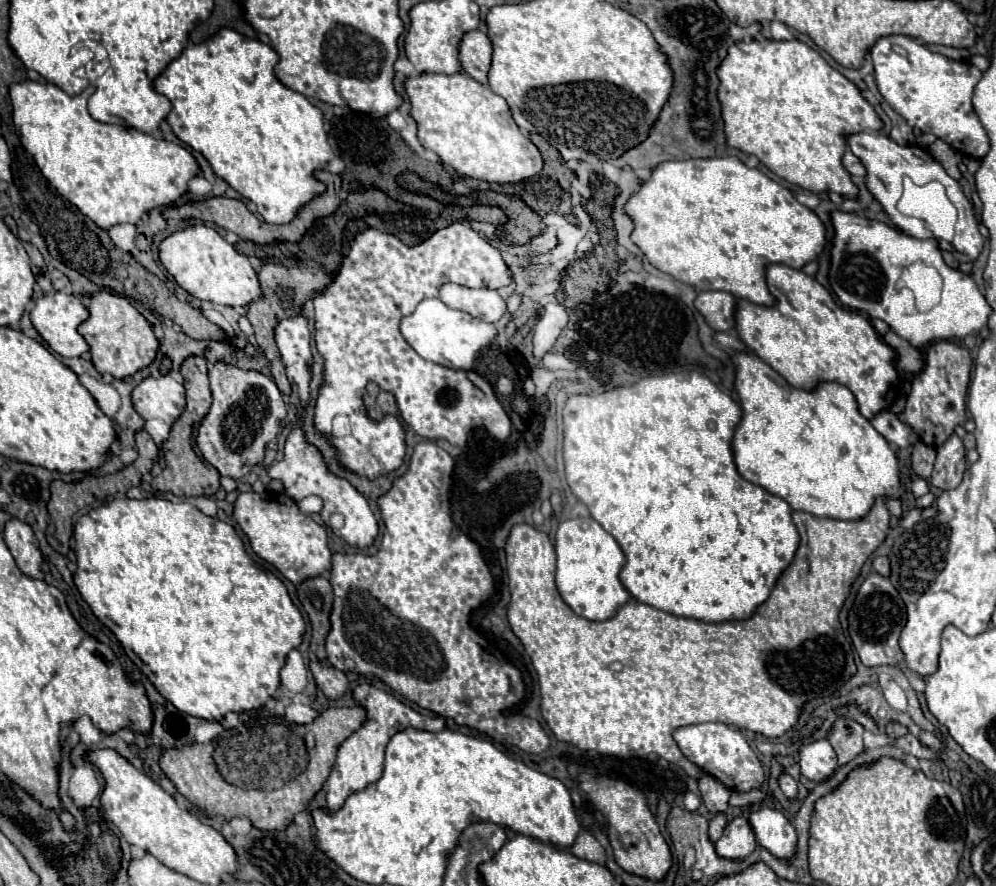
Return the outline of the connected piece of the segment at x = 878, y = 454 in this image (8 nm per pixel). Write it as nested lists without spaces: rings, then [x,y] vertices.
[[[735,353],[735,393],[743,411],[733,435],[733,457],[743,479],[785,499],[791,509],[817,517],[859,519],[865,517],[877,497],[901,495],[899,461],[889,443],[861,417],[853,393],[839,383],[821,381],[813,391],[791,387],[777,371],[755,353]]]

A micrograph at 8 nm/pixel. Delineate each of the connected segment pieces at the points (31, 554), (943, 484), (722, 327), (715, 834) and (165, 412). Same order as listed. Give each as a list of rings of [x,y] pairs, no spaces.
[[[9,519],[5,523],[5,531],[3,531],[3,539],[11,551],[11,555],[17,561],[17,567],[35,579],[43,579],[43,573],[39,571],[39,563],[43,561],[37,545],[33,543],[33,529],[19,521],[19,519]]]
[[[951,435],[945,445],[937,447],[935,469],[929,479],[929,485],[935,489],[955,489],[961,483],[965,469],[965,447],[957,435]]]
[[[701,291],[695,297],[695,309],[715,331],[731,331],[735,325],[737,299],[727,291]]]
[[[717,813],[717,815],[711,819],[711,823],[709,823],[709,837],[711,837],[713,841],[717,841],[717,839],[721,837],[721,833],[723,833],[725,825],[727,825],[727,815],[725,815],[725,813]]]
[[[172,361],[172,368],[169,372],[170,375],[163,375],[163,377],[159,377],[159,379],[147,377],[147,379],[143,379],[143,381],[133,389],[133,407],[135,407],[135,411],[137,411],[143,419],[161,419],[161,421],[165,421],[167,425],[171,425],[171,423],[181,415],[181,411],[183,411],[183,407],[186,405],[186,398],[180,367],[181,365],[179,365],[179,371],[175,371]]]

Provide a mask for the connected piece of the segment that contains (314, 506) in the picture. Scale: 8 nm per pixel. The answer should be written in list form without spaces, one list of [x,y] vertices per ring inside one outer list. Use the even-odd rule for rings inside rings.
[[[315,495],[301,499],[297,505],[299,505],[299,509],[301,509],[303,513],[319,513],[319,511],[321,511],[321,507],[323,507],[321,499],[319,499],[319,497],[315,497]]]

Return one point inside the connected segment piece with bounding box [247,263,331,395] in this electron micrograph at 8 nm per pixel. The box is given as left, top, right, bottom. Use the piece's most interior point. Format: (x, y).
(284, 289)

